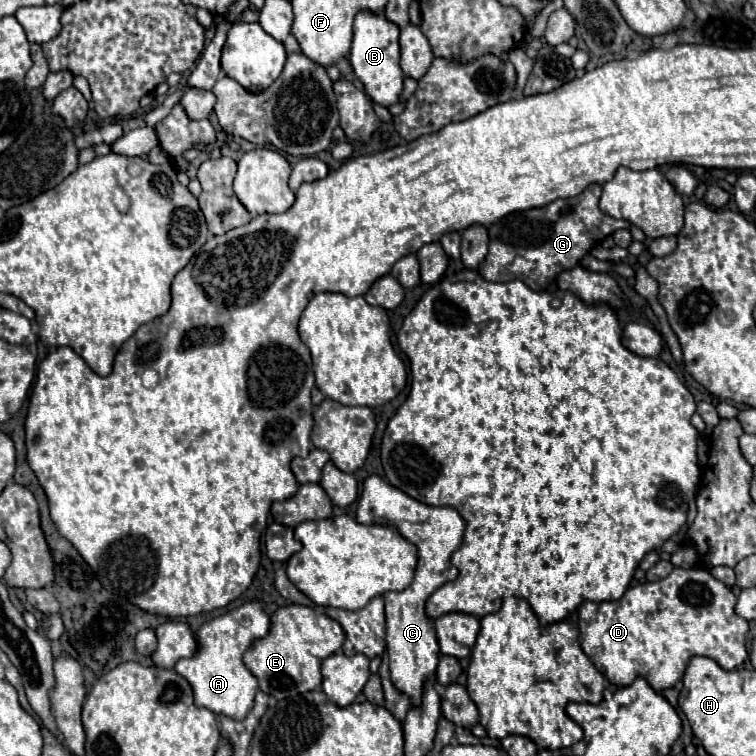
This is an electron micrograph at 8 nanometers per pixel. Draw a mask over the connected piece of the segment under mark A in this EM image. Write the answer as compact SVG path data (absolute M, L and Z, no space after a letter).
M259 600L247 602L223 616L213 618L203 624L197 632L197 652L191 658L181 658L175 664L175 672L179 672L193 688L195 704L209 708L215 714L225 714L235 720L241 720L251 710L257 680L243 664L243 652L251 646L253 640L263 638L269 632L271 620Z

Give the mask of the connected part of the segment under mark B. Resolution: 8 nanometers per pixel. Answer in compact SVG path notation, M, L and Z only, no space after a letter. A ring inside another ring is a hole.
M359 12L353 26L353 44L349 62L355 76L361 80L365 94L381 106L391 106L399 100L403 92L403 70L399 66L399 28L391 24L385 16L375 16L371 12Z

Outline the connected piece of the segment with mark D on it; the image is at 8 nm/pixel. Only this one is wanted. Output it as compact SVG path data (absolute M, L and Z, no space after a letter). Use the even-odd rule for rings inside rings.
M675 568L667 578L627 588L619 600L583 602L579 606L579 642L599 672L615 686L629 686L635 678L645 678L655 692L673 688L693 656L713 658L723 670L735 670L747 658L747 620L735 614L735 594L729 586L711 576L705 568Z

